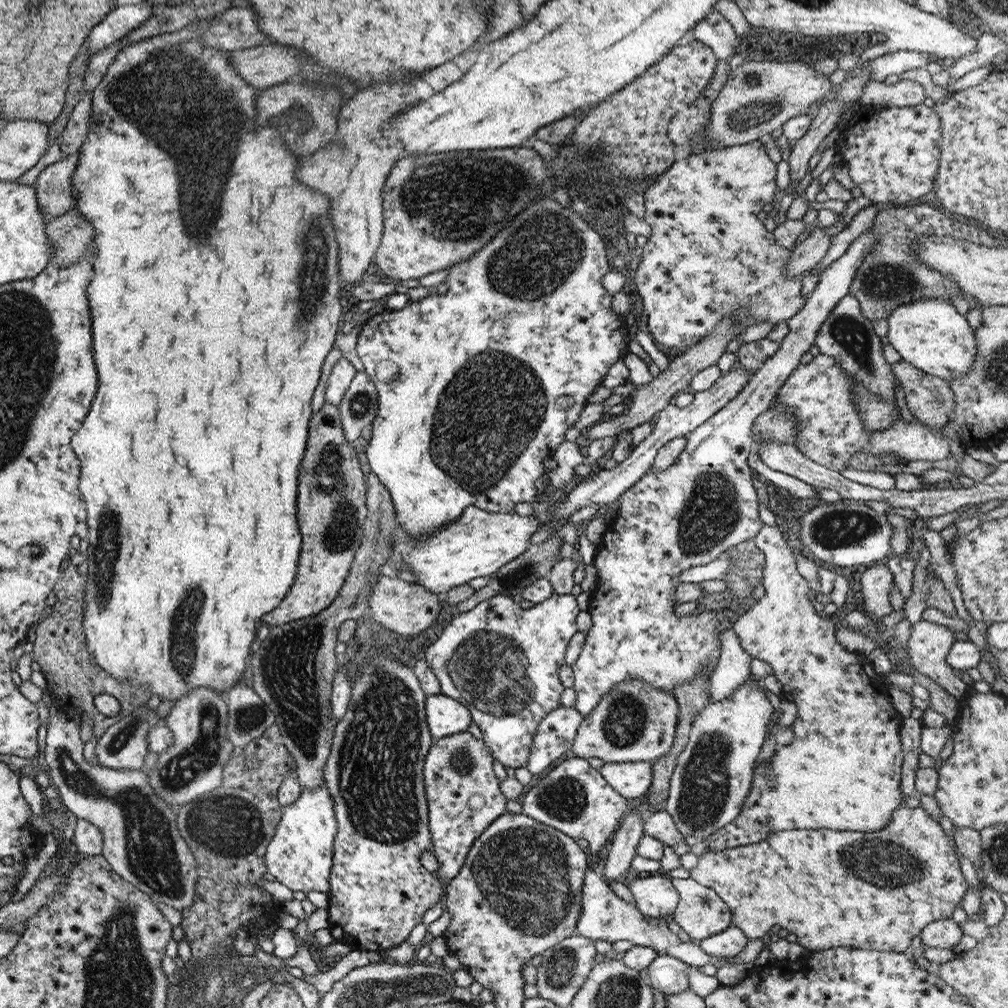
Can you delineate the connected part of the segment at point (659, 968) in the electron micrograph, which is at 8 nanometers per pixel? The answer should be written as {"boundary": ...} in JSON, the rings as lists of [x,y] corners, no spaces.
{"boundary":[[[658,955],[645,971],[654,990],[662,994],[680,994],[689,988],[689,965],[678,958]]]}

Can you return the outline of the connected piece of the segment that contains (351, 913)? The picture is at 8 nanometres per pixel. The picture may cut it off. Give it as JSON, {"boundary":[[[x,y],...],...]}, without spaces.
{"boundary":[[[380,644],[373,646],[364,662],[362,662],[362,666],[358,668],[358,676],[351,680],[351,693],[346,715],[334,729],[332,748],[324,771],[325,786],[330,796],[332,796],[334,812],[336,812],[334,816],[336,816],[336,822],[338,822],[337,833],[334,838],[334,862],[332,870],[330,870],[327,929],[334,939],[346,944],[351,950],[385,951],[406,941],[410,931],[423,922],[422,915],[428,908],[432,908],[434,904],[443,903],[444,888],[442,888],[442,881],[438,879],[438,875],[434,875],[420,863],[420,854],[430,850],[432,846],[423,770],[426,755],[435,740],[427,726],[427,713],[425,712],[427,695],[422,691],[412,668],[408,668],[408,666],[399,662],[398,658],[394,658],[390,649],[381,648]]]}

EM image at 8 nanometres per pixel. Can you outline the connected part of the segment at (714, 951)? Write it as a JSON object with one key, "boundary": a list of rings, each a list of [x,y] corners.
{"boundary":[[[730,926],[719,934],[704,938],[698,945],[708,955],[730,958],[742,952],[748,944],[749,940],[743,933],[740,928]]]}

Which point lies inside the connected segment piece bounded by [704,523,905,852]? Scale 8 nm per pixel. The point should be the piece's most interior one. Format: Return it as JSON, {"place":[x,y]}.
{"place":[842,771]}

